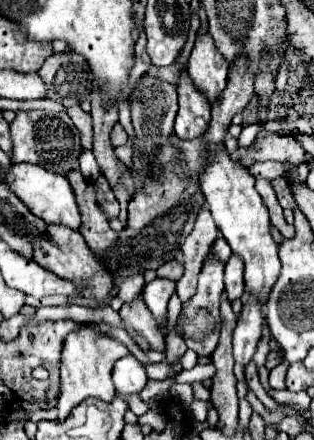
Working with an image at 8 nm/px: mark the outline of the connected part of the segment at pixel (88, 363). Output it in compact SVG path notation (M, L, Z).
M82 324L80 330L70 332L64 338L64 348L62 348L60 396L58 396L58 404L56 404L56 408L60 412L58 420L68 418L70 410L90 396L100 398L104 402L112 402L116 394L111 378L112 368L114 368L116 360L120 360L126 354L128 354L128 348L122 342L92 330L88 324Z

